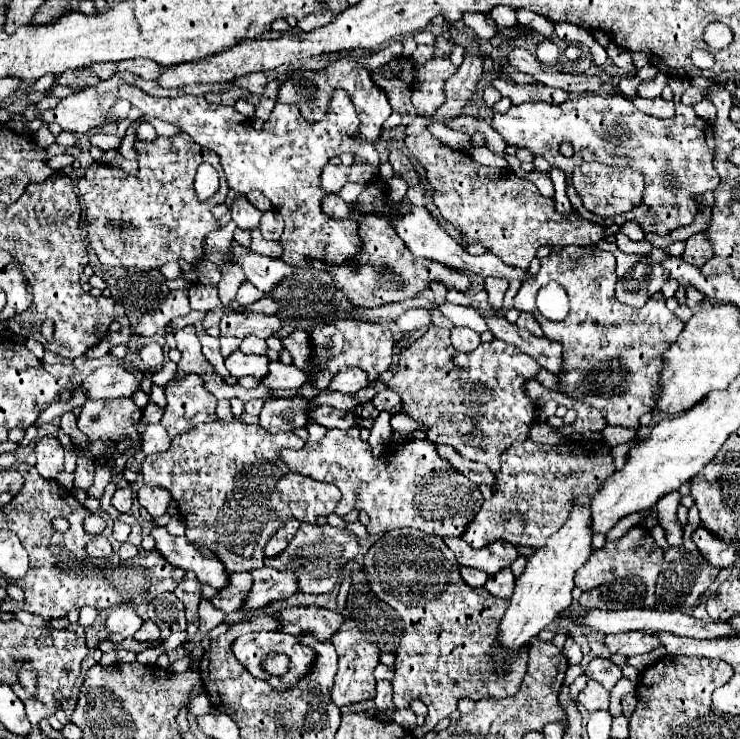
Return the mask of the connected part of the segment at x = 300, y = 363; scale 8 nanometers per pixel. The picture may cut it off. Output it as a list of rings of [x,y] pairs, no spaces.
[[[297,329],[291,335],[281,339],[283,349],[287,349],[293,357],[293,365],[297,365],[299,369],[309,367],[311,363],[311,351],[309,351],[309,339],[307,339],[307,331]]]

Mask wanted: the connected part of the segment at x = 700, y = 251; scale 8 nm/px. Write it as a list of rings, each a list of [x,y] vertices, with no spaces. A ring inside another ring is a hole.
[[[693,235],[685,241],[685,251],[681,255],[681,259],[685,259],[687,263],[695,265],[695,267],[703,267],[703,263],[707,263],[707,259],[711,259],[713,249],[709,247],[709,241],[705,239],[705,235]]]

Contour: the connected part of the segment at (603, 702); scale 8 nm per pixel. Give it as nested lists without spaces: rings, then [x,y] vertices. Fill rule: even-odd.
[[[589,679],[585,689],[579,693],[577,703],[581,703],[581,707],[589,713],[593,713],[595,709],[607,709],[609,707],[609,691],[605,691],[605,687],[601,687],[597,681]]]

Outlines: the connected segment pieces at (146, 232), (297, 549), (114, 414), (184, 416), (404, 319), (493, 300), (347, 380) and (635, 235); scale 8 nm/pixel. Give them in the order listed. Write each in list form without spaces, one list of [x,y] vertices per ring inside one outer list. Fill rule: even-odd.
[[[185,133],[175,135],[175,137],[157,137],[147,143],[135,141],[135,149],[139,153],[139,175],[127,175],[117,167],[97,165],[97,163],[87,167],[85,175],[79,179],[79,183],[75,187],[82,208],[80,229],[82,233],[87,232],[89,241],[85,241],[86,245],[95,251],[97,259],[103,267],[107,267],[107,269],[119,267],[121,275],[123,275],[123,271],[129,271],[133,277],[137,277],[137,281],[141,281],[141,277],[145,277],[145,279],[151,277],[151,283],[155,283],[155,277],[157,277],[155,273],[161,273],[159,259],[165,259],[165,263],[169,263],[169,261],[199,263],[205,257],[205,237],[207,237],[207,233],[219,229],[219,221],[213,217],[211,209],[217,203],[225,203],[229,185],[227,185],[225,173],[219,165],[219,155],[193,143],[193,139]],[[201,161],[209,161],[221,177],[219,191],[213,197],[209,197],[207,201],[199,201],[197,193],[193,189],[195,169]]]
[[[301,523],[295,537],[289,541],[285,551],[275,557],[265,557],[265,565],[287,571],[297,577],[299,591],[303,593],[329,593],[341,579],[343,567],[355,559],[359,553],[357,535],[347,531],[345,527],[333,527],[333,525],[317,525],[317,523]]]
[[[127,397],[109,399],[109,401],[87,401],[81,409],[81,415],[77,419],[77,427],[81,433],[89,437],[89,455],[95,463],[105,463],[105,451],[109,451],[109,461],[113,461],[113,455],[125,455],[127,465],[135,461],[137,445],[141,443],[141,433],[137,429],[137,423],[141,421],[141,409],[127,401]],[[93,415],[99,415],[97,419],[91,419]]]
[[[197,373],[171,379],[165,385],[165,397],[167,405],[163,409],[161,425],[171,439],[193,429],[197,423],[215,421],[217,399],[205,389],[205,381]]]
[[[409,309],[401,317],[397,317],[395,323],[401,331],[417,331],[431,323],[431,311],[429,309]]]
[[[487,277],[485,279],[485,291],[489,293],[489,305],[493,309],[499,311],[503,307],[503,297],[505,297],[507,287],[509,287],[507,279],[499,279],[499,277]]]
[[[341,369],[339,375],[333,377],[329,389],[333,391],[339,391],[339,393],[357,393],[359,389],[365,389],[369,387],[371,383],[365,379],[365,373],[361,369]]]
[[[627,221],[627,223],[623,223],[623,225],[621,225],[621,231],[623,231],[629,239],[633,239],[633,241],[641,241],[641,239],[643,239],[643,229],[641,229],[641,225],[639,225],[637,221]]]

